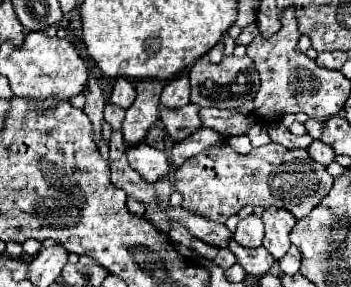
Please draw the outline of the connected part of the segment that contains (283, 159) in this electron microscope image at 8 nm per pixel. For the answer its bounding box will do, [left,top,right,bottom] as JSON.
[174,140,334,224]

